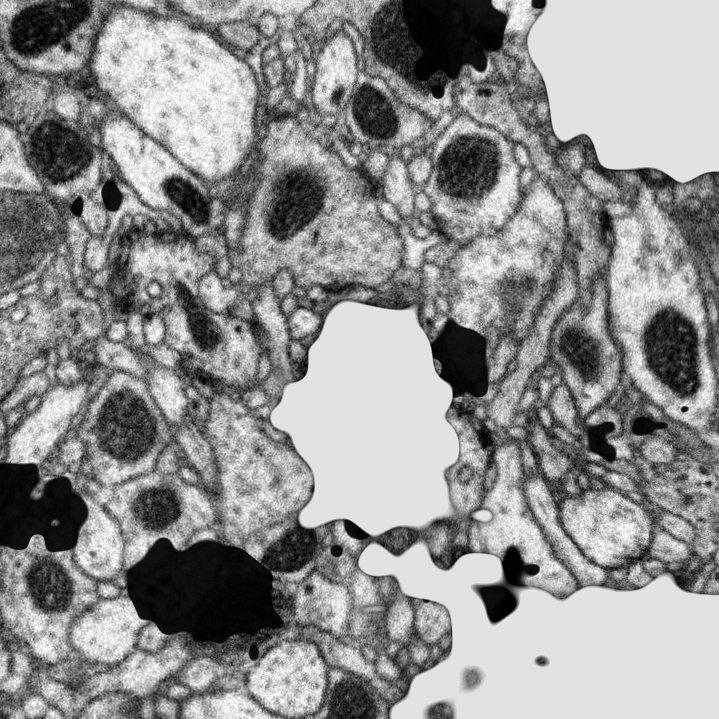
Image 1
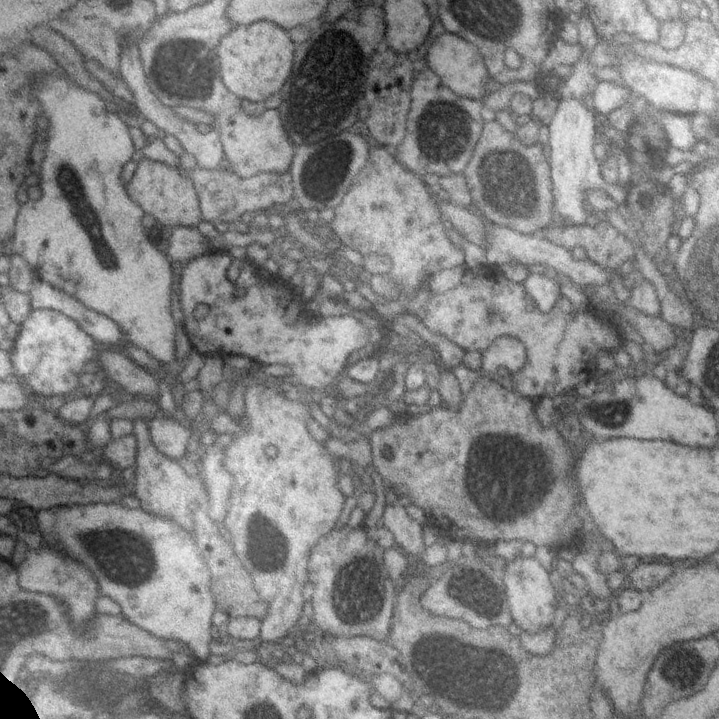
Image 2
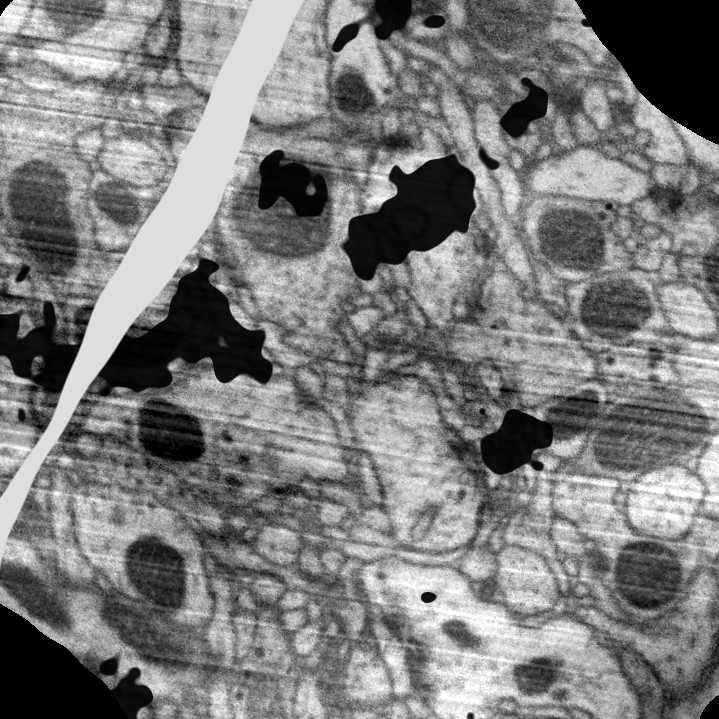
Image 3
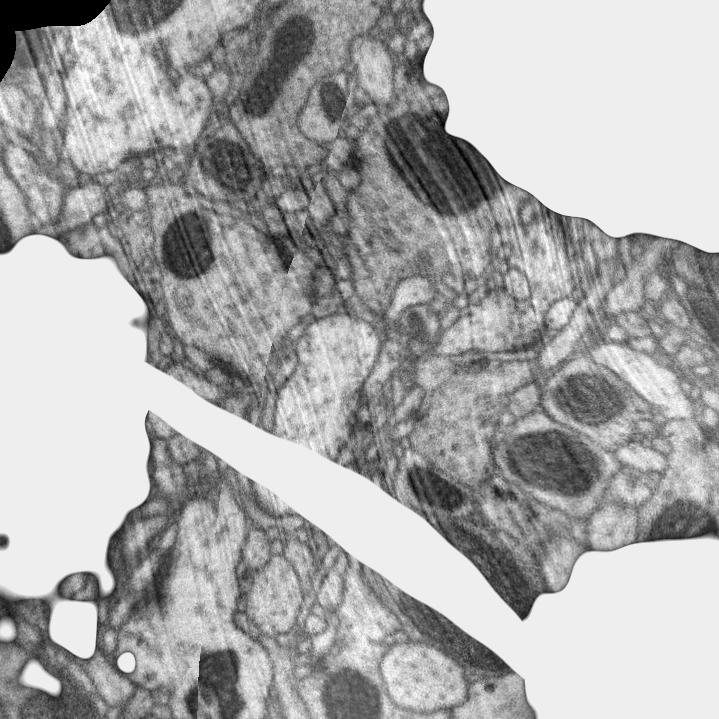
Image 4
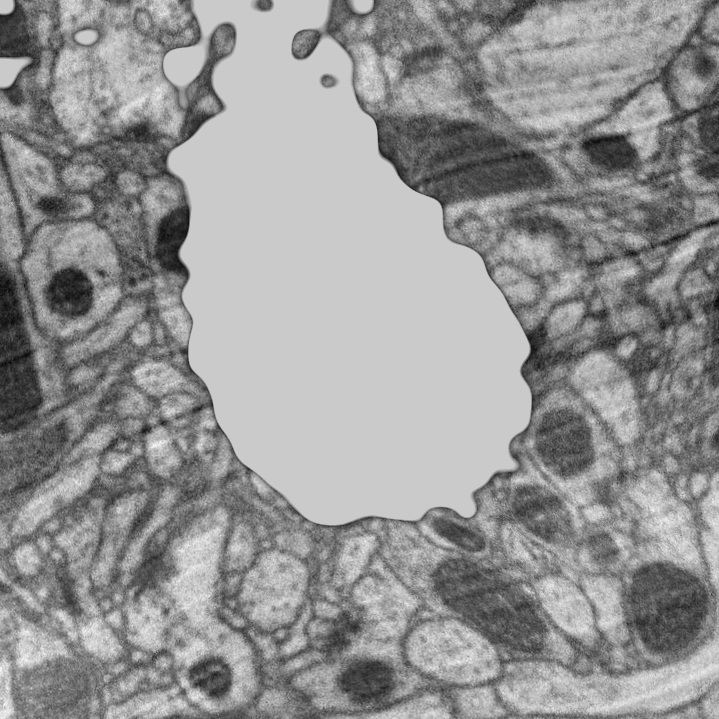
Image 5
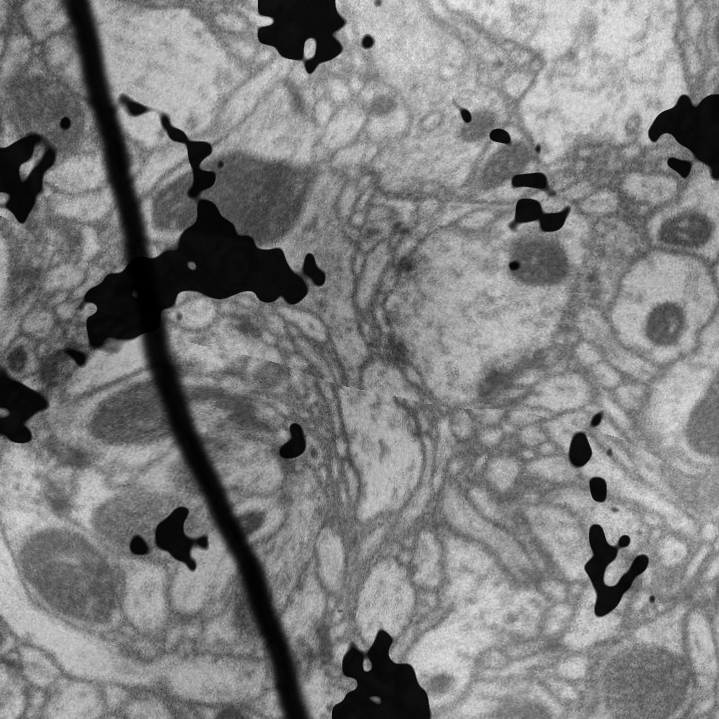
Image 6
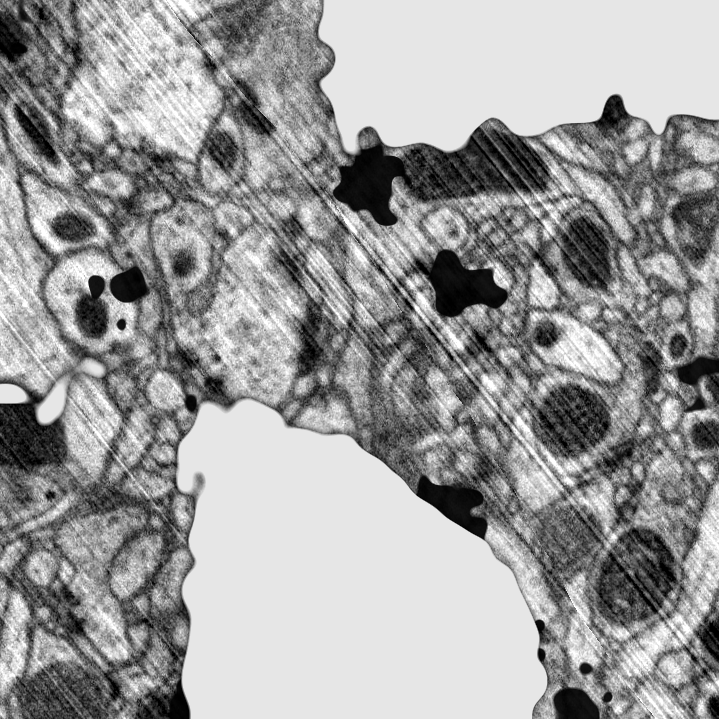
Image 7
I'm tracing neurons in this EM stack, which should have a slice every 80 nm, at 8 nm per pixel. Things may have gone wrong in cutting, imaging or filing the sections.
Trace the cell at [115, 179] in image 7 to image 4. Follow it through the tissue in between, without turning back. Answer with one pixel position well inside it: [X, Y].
[82, 205]

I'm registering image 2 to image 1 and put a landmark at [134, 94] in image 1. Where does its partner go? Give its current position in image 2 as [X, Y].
[696, 464]

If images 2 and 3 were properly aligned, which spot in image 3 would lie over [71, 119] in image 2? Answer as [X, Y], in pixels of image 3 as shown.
[587, 679]

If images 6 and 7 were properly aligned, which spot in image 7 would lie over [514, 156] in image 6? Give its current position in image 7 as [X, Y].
[219, 150]

